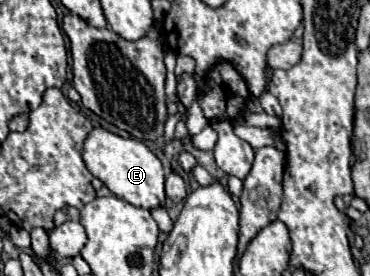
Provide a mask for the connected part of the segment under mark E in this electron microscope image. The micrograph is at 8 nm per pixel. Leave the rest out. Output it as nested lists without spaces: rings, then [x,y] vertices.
[[[94,128],[84,140],[82,158],[88,172],[100,178],[108,186],[108,190],[114,192],[118,198],[124,198],[134,206],[144,206],[146,210],[164,206],[166,194],[164,194],[162,164],[144,142],[134,138],[122,138],[104,128]]]

